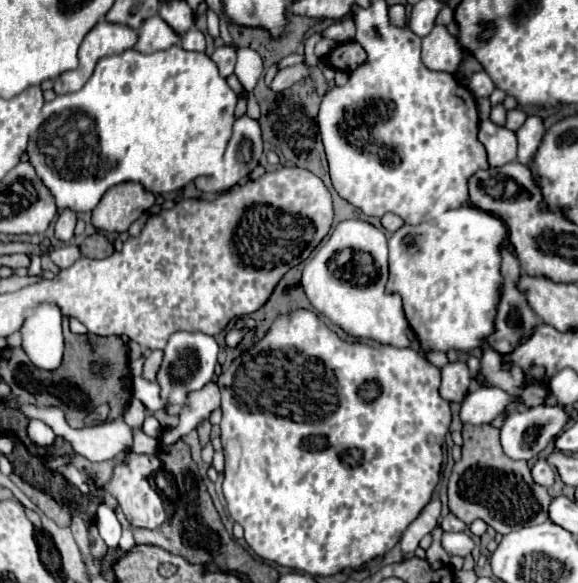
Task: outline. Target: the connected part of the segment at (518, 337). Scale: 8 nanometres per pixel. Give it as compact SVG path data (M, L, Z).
M503 248L501 252L503 252L503 264L501 264L503 296L501 296L499 314L497 314L497 330L495 330L495 334L491 334L491 338L487 340L487 344L489 344L495 352L507 356L507 354L511 354L511 352L523 342L523 338L527 338L527 336L533 334L535 326L539 324L539 318L537 318L537 314L531 310L531 306L527 304L525 294L517 288L517 280L521 278L521 268L519 268L517 258L515 258L509 250L505 250L505 248Z

